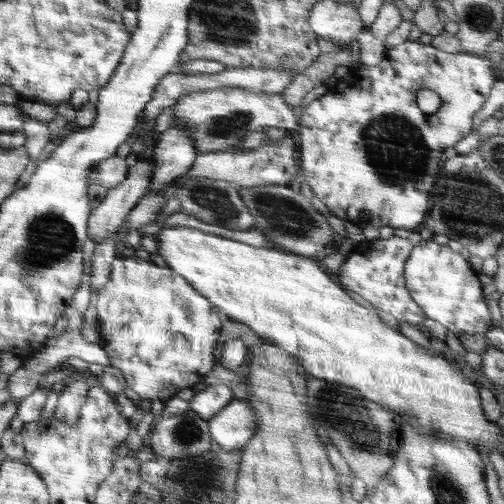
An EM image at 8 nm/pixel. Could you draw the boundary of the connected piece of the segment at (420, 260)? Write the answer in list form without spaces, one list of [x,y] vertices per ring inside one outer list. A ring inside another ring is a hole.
[[[421,239],[420,243],[413,246],[410,256],[406,259],[404,278],[411,298],[420,305],[427,318],[432,318],[432,320],[443,324],[450,334],[454,334],[456,339],[460,338],[461,334],[486,333],[494,328],[492,315],[486,304],[487,298],[483,294],[483,287],[478,279],[478,272],[472,268],[468,259],[450,250],[448,245],[440,245],[432,239]]]

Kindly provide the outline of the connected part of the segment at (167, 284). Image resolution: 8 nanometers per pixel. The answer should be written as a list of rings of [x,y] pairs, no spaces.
[[[136,254],[117,256],[111,266],[108,282],[97,292],[98,345],[108,355],[109,364],[124,373],[128,388],[142,400],[165,402],[180,390],[204,382],[215,365],[214,350],[223,318],[220,309],[194,291],[187,280],[170,267],[160,267]]]

